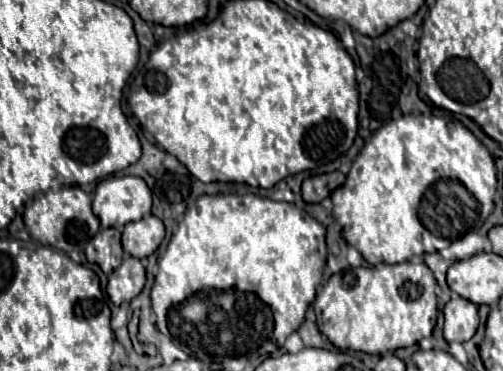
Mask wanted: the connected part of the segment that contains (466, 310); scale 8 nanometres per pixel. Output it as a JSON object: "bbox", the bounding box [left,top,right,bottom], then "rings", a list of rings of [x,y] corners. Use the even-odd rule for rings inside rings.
{"bbox":[444,294,478,342],"rings":[[[452,294],[452,300],[444,306],[444,338],[448,342],[466,342],[478,328],[478,306]]]}

